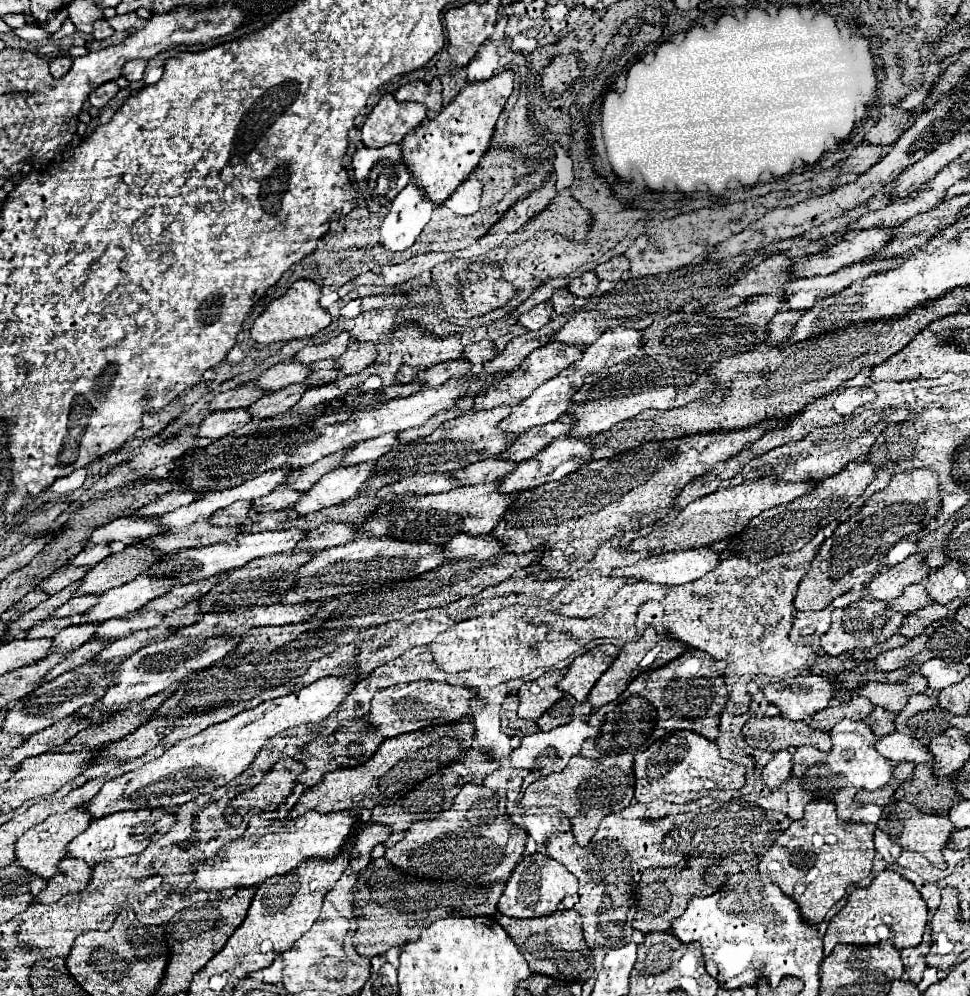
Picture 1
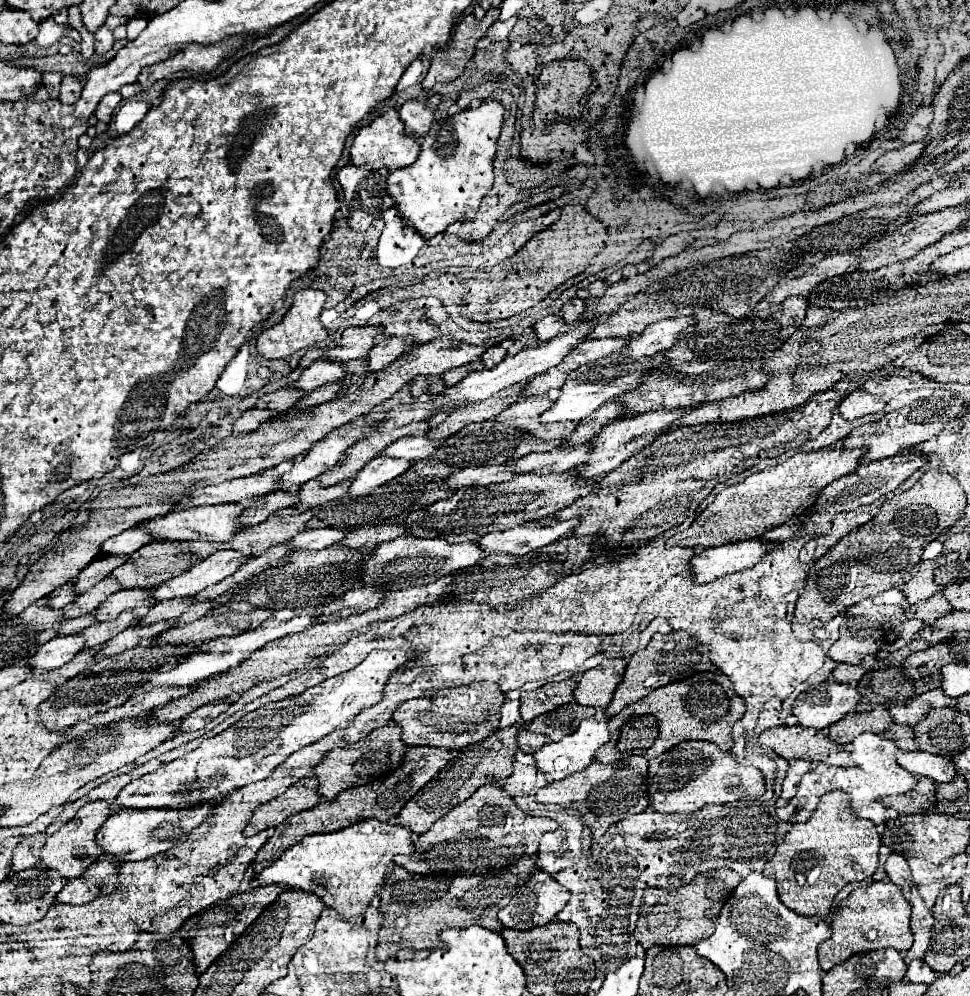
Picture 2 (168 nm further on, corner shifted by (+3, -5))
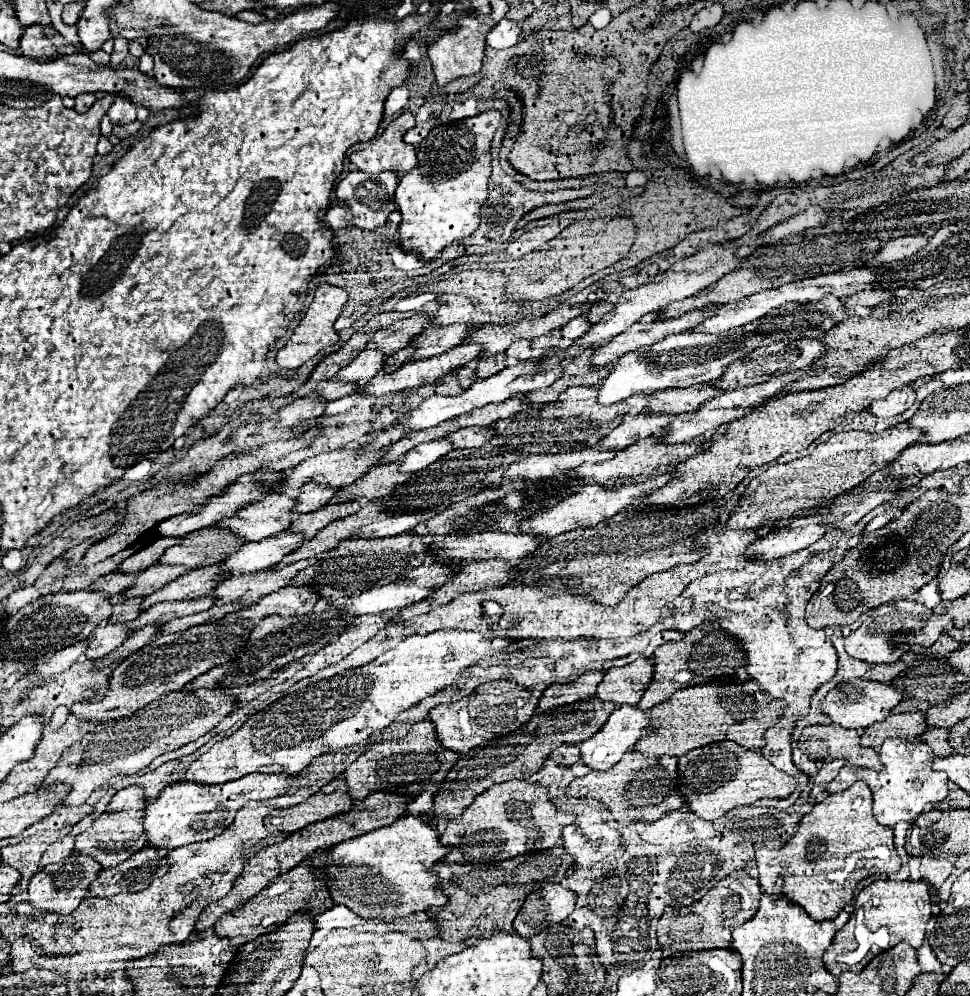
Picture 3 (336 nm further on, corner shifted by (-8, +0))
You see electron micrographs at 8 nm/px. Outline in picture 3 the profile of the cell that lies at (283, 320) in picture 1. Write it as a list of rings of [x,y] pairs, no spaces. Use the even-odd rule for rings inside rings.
[[[321,284],[317,290],[315,290],[315,298],[313,302],[309,304],[303,320],[299,322],[299,326],[295,328],[293,336],[289,338],[289,342],[277,352],[277,364],[281,368],[299,368],[301,364],[305,364],[307,360],[311,360],[319,350],[323,350],[325,346],[333,346],[337,340],[339,340],[339,334],[335,332],[333,328],[333,322],[337,320],[337,316],[341,314],[343,310],[343,304],[347,302],[347,292],[343,288],[337,288],[337,286],[331,286],[331,284]]]

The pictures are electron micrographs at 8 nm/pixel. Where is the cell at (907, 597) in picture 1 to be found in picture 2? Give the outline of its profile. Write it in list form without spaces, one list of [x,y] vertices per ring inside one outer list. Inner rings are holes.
[[[936,593],[932,599],[928,601],[920,601],[920,603],[914,603],[906,609],[906,615],[910,619],[922,619],[926,625],[934,625],[936,619],[940,617],[946,617],[950,615],[954,609],[952,605],[944,599],[942,593]]]

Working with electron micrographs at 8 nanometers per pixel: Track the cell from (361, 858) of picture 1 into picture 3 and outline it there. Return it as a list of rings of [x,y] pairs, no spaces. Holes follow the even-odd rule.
[[[401,816],[389,826],[371,830],[351,840],[343,840],[329,848],[319,848],[307,858],[307,862],[311,864],[313,874],[325,880],[325,886],[335,904],[347,906],[351,912],[355,912],[357,916],[365,920],[369,918],[397,920],[411,912],[427,910],[429,906],[437,906],[437,908],[445,906],[447,898],[435,892],[437,878],[431,874],[431,868],[447,854],[449,854],[449,848],[439,844],[439,836],[429,824],[425,824],[421,818],[415,818],[415,816]]]

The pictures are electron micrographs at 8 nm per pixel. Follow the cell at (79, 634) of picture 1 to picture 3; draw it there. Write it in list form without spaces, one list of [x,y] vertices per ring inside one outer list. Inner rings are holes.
[[[203,596],[203,598],[195,598],[195,600],[181,600],[181,602],[159,602],[147,610],[143,610],[133,622],[129,622],[129,628],[139,630],[145,624],[165,624],[173,618],[203,612],[203,610],[211,608],[213,604],[215,604],[213,596]]]

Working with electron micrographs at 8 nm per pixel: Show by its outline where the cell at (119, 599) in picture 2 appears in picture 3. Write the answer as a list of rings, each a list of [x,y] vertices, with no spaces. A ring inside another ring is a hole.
[[[207,566],[207,568],[195,568],[173,580],[171,584],[165,584],[163,588],[155,590],[153,594],[145,596],[141,602],[141,608],[149,608],[155,602],[165,602],[165,600],[191,600],[205,596],[219,584],[223,578],[229,578],[229,574],[219,576],[219,566]]]

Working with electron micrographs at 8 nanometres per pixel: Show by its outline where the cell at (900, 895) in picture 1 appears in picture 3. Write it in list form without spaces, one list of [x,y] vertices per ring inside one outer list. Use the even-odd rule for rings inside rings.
[[[875,880],[873,884],[865,886],[855,898],[855,912],[851,914],[849,922],[835,934],[829,950],[823,956],[823,962],[833,976],[839,976],[843,970],[851,970],[851,972],[863,970],[865,964],[875,954],[888,950],[903,940],[909,942],[913,948],[919,948],[923,944],[929,918],[931,918],[931,898],[927,884],[923,880],[903,880],[903,882]],[[857,940],[870,940],[871,949],[867,952],[867,956],[857,964],[839,962],[839,956],[853,952],[857,948]]]

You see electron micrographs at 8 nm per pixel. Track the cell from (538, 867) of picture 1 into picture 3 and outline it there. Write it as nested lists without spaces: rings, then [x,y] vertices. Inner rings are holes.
[[[547,884],[539,892],[531,892],[523,908],[513,920],[513,928],[521,936],[533,936],[547,926],[563,922],[575,908],[577,894],[563,884]]]

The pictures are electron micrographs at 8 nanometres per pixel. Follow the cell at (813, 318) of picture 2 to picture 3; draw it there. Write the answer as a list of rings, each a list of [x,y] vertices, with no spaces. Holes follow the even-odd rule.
[[[877,288],[877,290],[863,290],[863,292],[857,292],[849,298],[843,300],[843,306],[845,306],[845,312],[849,316],[867,316],[871,306],[875,304],[881,304],[885,300],[889,300],[892,297],[899,297],[895,292],[890,290],[883,290],[883,288]]]

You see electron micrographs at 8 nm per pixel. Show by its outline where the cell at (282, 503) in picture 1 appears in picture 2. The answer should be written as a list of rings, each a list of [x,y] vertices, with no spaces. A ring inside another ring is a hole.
[[[312,479],[308,483],[302,485],[298,497],[300,497],[300,505],[296,507],[298,511],[308,511],[310,507],[318,507],[318,505],[324,505],[326,501],[332,501],[332,499],[338,499],[338,497],[344,497],[348,487],[350,487],[352,479],[346,479],[338,485],[330,485],[330,487],[324,487],[320,483],[320,479]]]

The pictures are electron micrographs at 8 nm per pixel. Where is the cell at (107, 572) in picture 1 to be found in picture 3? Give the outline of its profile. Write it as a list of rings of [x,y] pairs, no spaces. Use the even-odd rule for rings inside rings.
[[[201,528],[183,536],[181,544],[167,548],[157,564],[179,564],[189,570],[213,566],[231,556],[231,552],[237,552],[243,544],[243,538],[235,538],[231,532],[223,532],[221,528]]]

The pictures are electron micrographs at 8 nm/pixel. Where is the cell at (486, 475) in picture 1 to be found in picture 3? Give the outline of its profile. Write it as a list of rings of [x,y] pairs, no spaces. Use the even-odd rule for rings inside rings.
[[[639,414],[633,418],[629,416],[611,434],[601,438],[597,442],[597,448],[599,450],[623,450],[641,438],[653,436],[659,428],[663,428],[663,424],[667,424],[667,420],[671,420],[671,414],[659,414],[659,416]]]

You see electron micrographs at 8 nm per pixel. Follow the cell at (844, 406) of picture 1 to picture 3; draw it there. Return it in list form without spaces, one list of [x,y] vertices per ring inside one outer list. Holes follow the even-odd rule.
[[[899,388],[895,392],[891,392],[887,398],[875,400],[875,404],[871,404],[867,410],[873,416],[891,418],[897,414],[903,414],[907,408],[911,408],[913,402],[915,402],[915,390],[913,388]]]

